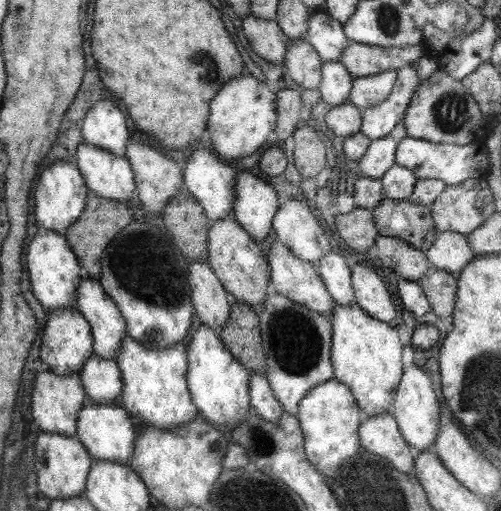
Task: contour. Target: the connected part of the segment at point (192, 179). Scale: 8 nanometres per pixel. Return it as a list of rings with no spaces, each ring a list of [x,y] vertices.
[[[203,147],[193,151],[183,163],[183,183],[185,191],[194,196],[194,200],[200,204],[207,218],[212,221],[232,218],[234,199],[236,197],[237,171],[229,167],[227,163],[219,159],[214,152],[209,152]]]

